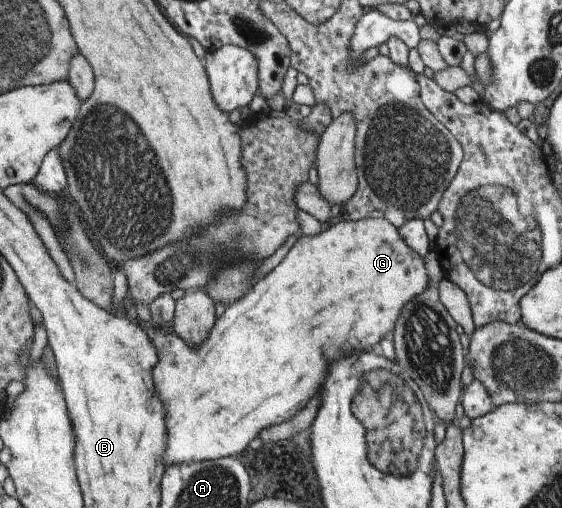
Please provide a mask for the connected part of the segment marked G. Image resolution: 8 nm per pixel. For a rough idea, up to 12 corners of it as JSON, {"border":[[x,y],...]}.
{"border":[[387,219],[300,234],[199,348],[144,331],[165,468],[241,454],[425,292]]}

